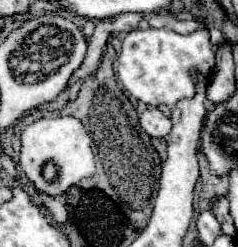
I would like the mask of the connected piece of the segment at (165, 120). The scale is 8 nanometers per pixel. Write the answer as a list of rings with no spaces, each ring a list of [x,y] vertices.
[[[159,108],[145,110],[139,116],[141,128],[151,136],[151,138],[165,138],[171,132],[171,118],[165,116]]]

